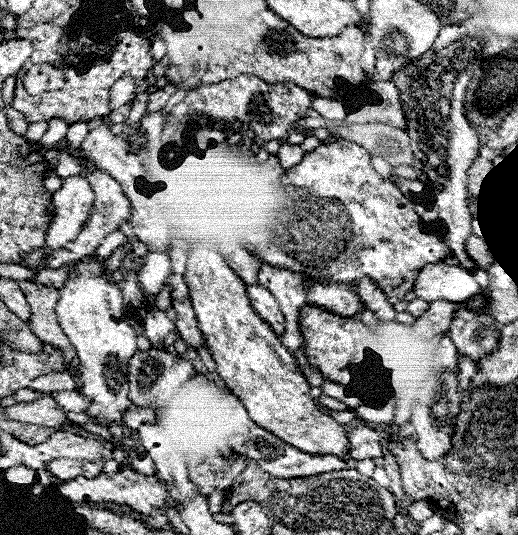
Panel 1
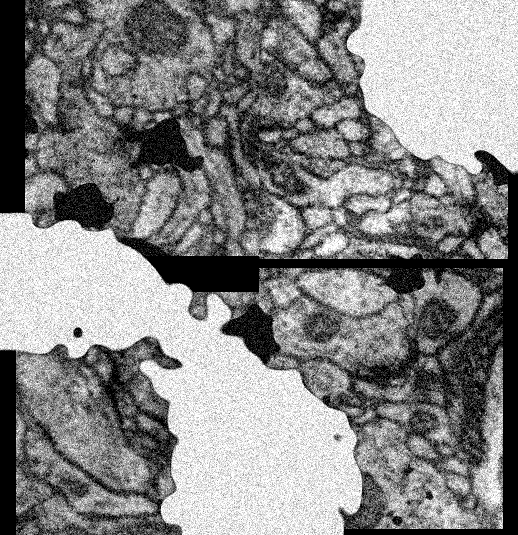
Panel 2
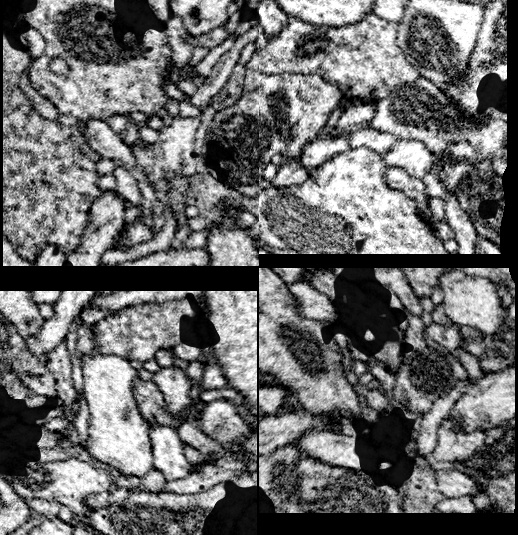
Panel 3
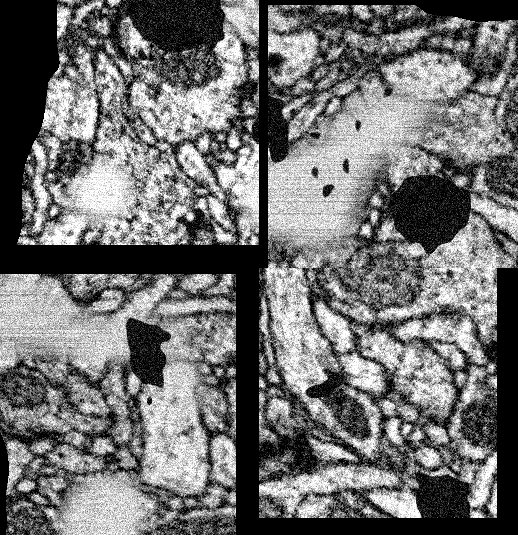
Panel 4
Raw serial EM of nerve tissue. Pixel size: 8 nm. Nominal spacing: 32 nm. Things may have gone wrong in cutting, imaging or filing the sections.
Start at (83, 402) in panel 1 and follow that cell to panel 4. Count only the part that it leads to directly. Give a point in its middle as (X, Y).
(102, 446)

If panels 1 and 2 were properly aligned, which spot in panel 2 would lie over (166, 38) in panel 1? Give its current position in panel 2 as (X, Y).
(236, 42)

